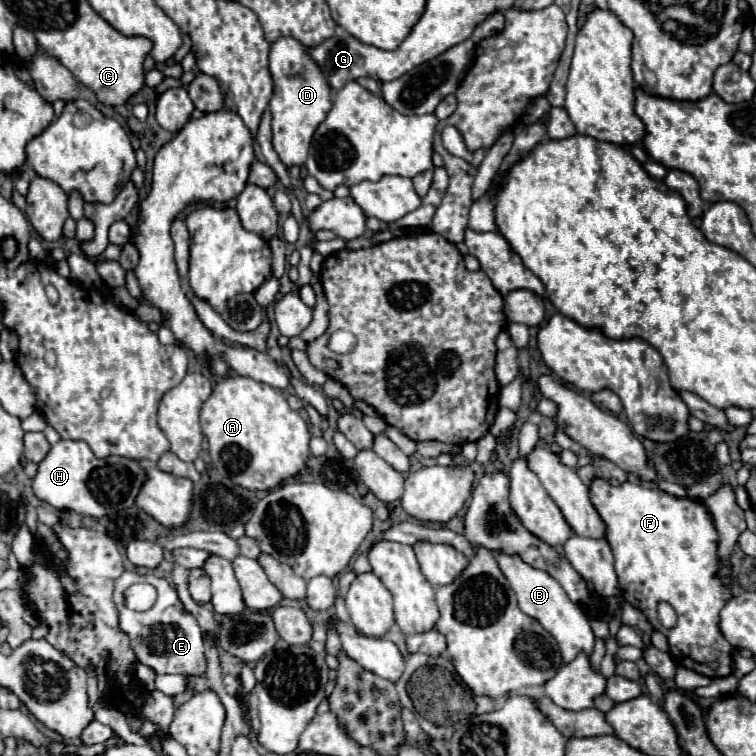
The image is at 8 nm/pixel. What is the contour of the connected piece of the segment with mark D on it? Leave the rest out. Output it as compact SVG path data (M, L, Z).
M277 38L271 44L269 68L275 82L273 98L269 102L273 114L273 148L287 168L299 166L307 160L313 132L331 110L331 88L319 66L311 62L305 46L295 38Z

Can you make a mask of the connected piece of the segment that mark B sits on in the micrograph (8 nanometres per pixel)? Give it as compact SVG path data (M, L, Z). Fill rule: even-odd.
M493 552L493 558L497 560L497 564L499 564L501 572L505 574L513 592L517 594L521 612L535 618L557 640L561 654L563 654L563 662L571 662L579 652L587 652L587 654L593 652L595 636L593 636L593 630L589 626L587 614L575 602L569 600L569 596L565 594L561 584L551 574L529 566L527 562L521 562L521 558L517 558L515 554Z

